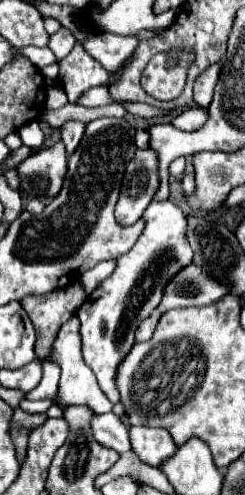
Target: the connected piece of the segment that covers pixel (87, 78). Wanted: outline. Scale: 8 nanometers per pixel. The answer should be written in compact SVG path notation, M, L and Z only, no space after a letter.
M75 43L73 51L59 61L59 67L61 69L57 83L63 85L71 105L77 105L87 89L97 85L109 85L109 77L101 77L99 61L95 61L79 43Z

